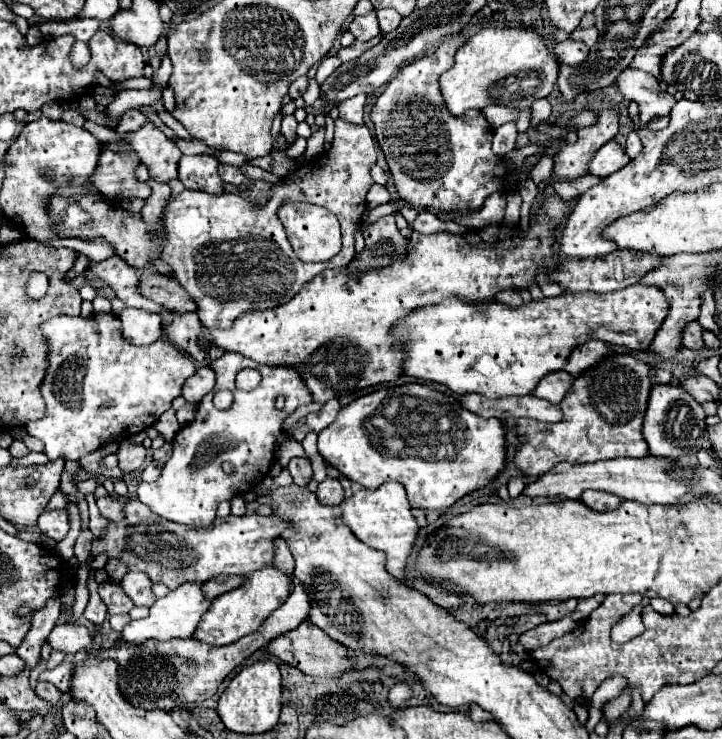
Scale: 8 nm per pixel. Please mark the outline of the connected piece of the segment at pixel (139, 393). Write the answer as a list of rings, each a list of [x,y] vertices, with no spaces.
[[[95,313],[95,315],[91,315],[89,319],[85,319],[85,317],[69,317],[69,315],[67,315],[67,317],[53,317],[53,319],[49,319],[47,323],[43,323],[41,329],[45,331],[45,337],[47,337],[47,341],[49,341],[49,369],[47,369],[45,381],[43,381],[43,385],[41,385],[41,393],[43,393],[45,403],[47,403],[47,415],[45,415],[45,419],[41,419],[41,421],[31,421],[31,423],[27,423],[25,429],[27,429],[27,433],[30,436],[41,439],[41,441],[45,443],[44,453],[51,461],[55,461],[55,459],[59,459],[59,457],[77,461],[77,459],[81,459],[83,455],[93,453],[93,451],[97,451],[99,447],[103,447],[103,445],[107,445],[107,443],[113,443],[113,441],[119,443],[119,441],[129,439],[131,435],[135,435],[135,433],[139,433],[139,431],[151,427],[151,425],[171,407],[171,401],[181,395],[183,383],[195,373],[193,361],[191,361],[189,357],[185,357],[179,349],[175,349],[169,341],[157,341],[157,343],[145,345],[145,347],[129,345],[129,343],[123,339],[119,317],[113,315],[113,313]]]

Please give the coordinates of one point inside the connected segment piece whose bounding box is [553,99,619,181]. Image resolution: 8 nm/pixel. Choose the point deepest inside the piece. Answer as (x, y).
(571, 162)

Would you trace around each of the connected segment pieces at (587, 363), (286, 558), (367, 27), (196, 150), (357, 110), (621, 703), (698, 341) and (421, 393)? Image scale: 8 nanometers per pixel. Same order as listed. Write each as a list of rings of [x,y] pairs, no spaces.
[[[595,339],[587,341],[571,353],[571,357],[565,365],[565,371],[569,371],[573,377],[581,375],[583,371],[595,367],[595,363],[599,363],[599,359],[603,359],[603,355],[613,355],[613,351],[601,341],[595,341]]]
[[[277,539],[275,547],[277,547],[277,551],[275,551],[273,565],[277,565],[281,571],[285,571],[285,575],[291,577],[291,587],[295,587],[295,577],[293,577],[295,563],[293,563],[293,555],[291,555],[291,551],[289,551],[289,547],[287,547],[287,543],[283,539]]]
[[[369,13],[365,17],[353,17],[353,21],[349,23],[349,31],[357,41],[369,41],[379,35],[379,23],[375,13]]]
[[[175,139],[175,145],[181,149],[183,155],[203,155],[203,153],[209,153],[209,155],[215,155],[219,153],[221,149],[215,149],[215,147],[207,147],[207,143],[199,141],[199,139]]]
[[[357,95],[357,97],[351,97],[343,103],[337,105],[339,109],[339,117],[351,125],[363,125],[363,107],[365,107],[365,101],[367,97],[365,95]]]
[[[623,689],[623,693],[617,699],[609,701],[605,705],[605,709],[603,709],[605,719],[619,719],[619,715],[623,715],[629,709],[629,703],[631,703],[631,695],[629,693],[631,693],[629,689]]]
[[[697,321],[685,327],[683,345],[685,345],[687,349],[693,349],[693,351],[701,351],[701,349],[705,347],[705,343],[703,343],[703,329],[701,329],[701,325],[699,325]]]
[[[409,383],[401,387],[383,387],[363,395],[343,407],[339,417],[319,433],[321,457],[339,469],[347,479],[367,489],[377,489],[387,481],[399,481],[407,489],[407,499],[413,509],[445,511],[461,497],[487,487],[505,469],[505,429],[499,419],[483,419],[465,407],[427,385]]]

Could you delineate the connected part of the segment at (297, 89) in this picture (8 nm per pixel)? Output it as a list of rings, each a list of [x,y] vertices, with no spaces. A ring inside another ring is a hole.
[[[307,75],[295,79],[295,81],[291,83],[291,87],[289,87],[289,91],[291,91],[291,99],[301,97],[301,95],[305,93],[305,89],[307,89],[307,83],[309,83],[309,77],[307,77]]]

